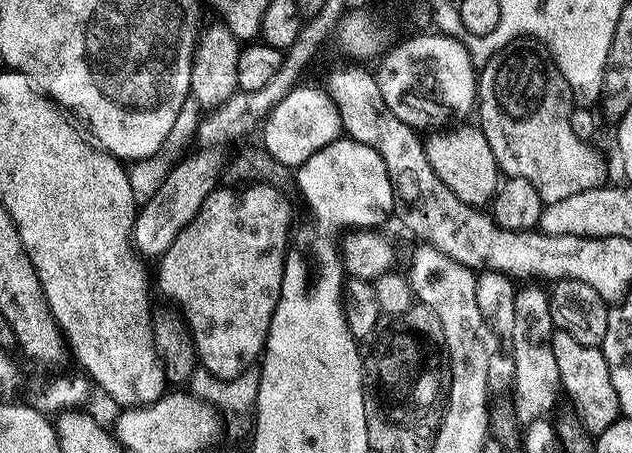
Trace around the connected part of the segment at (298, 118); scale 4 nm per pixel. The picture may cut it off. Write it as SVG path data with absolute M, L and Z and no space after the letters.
M296 86L270 112L270 121L271 128L267 131L265 149L273 157L277 157L277 161L292 169L298 169L306 159L313 157L313 153L335 142L344 130L339 108L322 86Z

